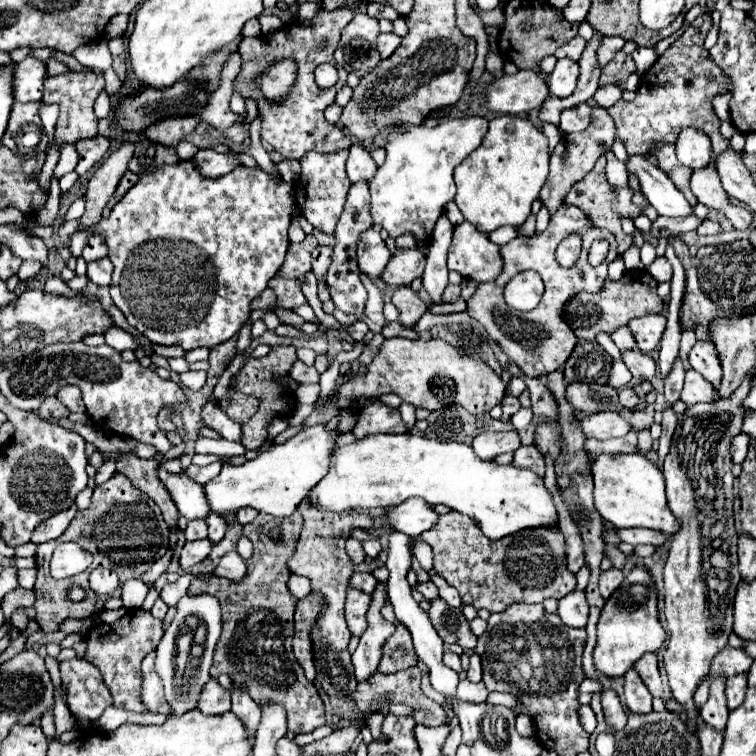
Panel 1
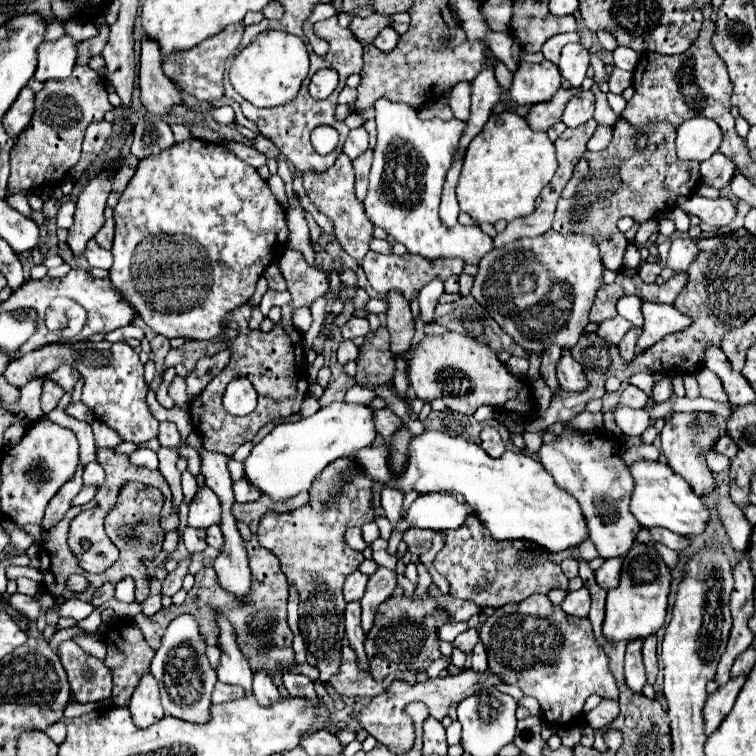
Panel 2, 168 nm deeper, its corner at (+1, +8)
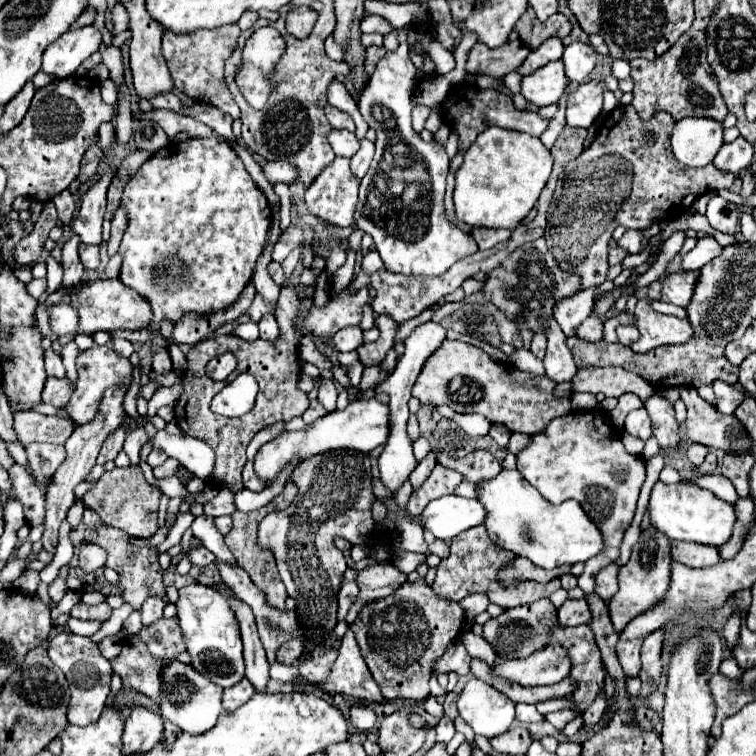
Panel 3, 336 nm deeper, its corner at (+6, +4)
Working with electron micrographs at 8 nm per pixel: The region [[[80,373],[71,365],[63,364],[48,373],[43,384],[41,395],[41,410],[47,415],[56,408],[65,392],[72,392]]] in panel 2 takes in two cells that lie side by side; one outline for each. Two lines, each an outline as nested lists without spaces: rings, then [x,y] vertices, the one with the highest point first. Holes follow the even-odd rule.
[[[63,364],[48,373],[48,378],[59,384],[63,391],[72,392],[77,381],[80,379],[80,373],[71,365]]]
[[[46,376],[46,380],[42,387],[43,394],[41,395],[40,406],[44,414],[47,415],[59,404],[59,400],[61,400],[65,391],[63,391],[63,388],[61,388],[59,384],[56,384],[54,380],[50,380],[48,376]]]

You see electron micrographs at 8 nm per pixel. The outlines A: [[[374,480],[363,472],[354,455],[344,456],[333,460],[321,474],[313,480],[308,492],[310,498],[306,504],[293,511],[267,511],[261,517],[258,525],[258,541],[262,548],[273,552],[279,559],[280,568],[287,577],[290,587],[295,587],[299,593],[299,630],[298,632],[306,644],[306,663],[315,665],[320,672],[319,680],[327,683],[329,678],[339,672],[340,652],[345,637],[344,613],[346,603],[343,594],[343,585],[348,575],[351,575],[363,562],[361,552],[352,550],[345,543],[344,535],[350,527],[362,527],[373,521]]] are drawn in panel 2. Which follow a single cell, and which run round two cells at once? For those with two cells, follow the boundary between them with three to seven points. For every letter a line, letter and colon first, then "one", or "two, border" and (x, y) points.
A: one

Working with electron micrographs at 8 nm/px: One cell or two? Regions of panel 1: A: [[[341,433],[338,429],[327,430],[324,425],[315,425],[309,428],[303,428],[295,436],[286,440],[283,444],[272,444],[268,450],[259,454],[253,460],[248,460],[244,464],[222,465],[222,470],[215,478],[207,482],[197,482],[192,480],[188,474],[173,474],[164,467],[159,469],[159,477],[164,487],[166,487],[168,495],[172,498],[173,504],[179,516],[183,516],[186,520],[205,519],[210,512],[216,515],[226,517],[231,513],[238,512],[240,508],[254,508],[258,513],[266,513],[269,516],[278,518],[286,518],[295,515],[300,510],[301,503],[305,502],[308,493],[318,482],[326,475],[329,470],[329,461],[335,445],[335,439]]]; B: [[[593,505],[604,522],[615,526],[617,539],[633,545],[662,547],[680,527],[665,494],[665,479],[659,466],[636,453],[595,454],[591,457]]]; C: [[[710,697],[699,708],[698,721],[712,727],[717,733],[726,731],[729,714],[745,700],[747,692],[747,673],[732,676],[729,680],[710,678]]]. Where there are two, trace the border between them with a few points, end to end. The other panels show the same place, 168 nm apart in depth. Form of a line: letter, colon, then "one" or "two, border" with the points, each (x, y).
A: two, border (202, 482), (204, 498), (210, 511)
B: two, border (617, 529), (620, 527), (641, 526), (662, 531), (668, 537)
C: two, border (725, 681), (724, 694), (726, 706), (731, 710)

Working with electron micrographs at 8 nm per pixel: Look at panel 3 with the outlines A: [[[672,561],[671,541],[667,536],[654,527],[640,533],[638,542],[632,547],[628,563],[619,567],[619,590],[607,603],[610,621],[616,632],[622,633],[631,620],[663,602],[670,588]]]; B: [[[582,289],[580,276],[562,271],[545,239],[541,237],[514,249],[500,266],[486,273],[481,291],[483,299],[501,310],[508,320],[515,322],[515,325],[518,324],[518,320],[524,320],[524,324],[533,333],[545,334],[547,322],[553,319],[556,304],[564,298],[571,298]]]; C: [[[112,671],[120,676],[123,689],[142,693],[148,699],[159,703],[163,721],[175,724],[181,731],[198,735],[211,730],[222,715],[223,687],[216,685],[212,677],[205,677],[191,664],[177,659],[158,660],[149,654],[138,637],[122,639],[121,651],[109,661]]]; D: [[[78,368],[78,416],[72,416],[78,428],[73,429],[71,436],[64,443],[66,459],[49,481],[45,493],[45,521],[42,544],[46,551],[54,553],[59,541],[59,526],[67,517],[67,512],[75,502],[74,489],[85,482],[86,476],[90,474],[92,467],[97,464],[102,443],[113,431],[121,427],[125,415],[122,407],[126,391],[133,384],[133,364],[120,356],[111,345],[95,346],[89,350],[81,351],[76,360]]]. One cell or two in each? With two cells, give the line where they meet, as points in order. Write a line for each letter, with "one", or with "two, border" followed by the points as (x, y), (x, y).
A: one
B: one
C: two, border (168, 660), (160, 669), (161, 686), (158, 692), (158, 701)
D: two, border (125, 391), (117, 386), (108, 388), (102, 394), (97, 414), (87, 423), (79, 425)

